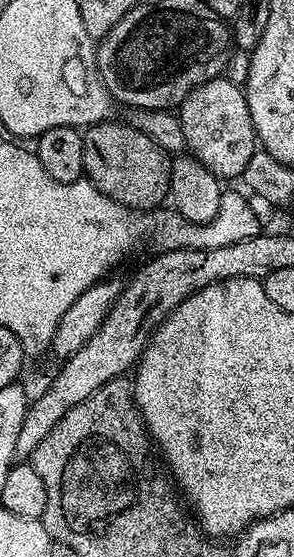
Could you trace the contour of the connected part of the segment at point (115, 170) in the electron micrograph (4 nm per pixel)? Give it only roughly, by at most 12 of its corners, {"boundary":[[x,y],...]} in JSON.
{"boundary":[[129,122],[82,137],[85,178],[131,212],[161,208],[171,160]]}

